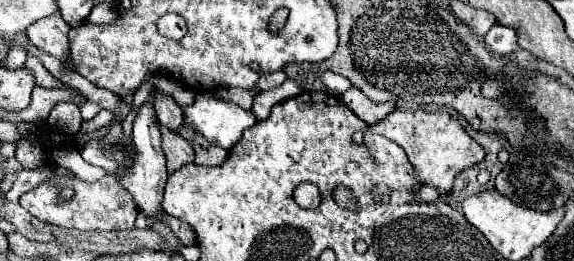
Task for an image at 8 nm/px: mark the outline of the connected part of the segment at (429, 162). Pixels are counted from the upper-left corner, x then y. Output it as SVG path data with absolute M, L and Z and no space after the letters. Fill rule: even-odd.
M394 110L384 118L382 122L370 126L372 132L396 142L398 146L404 148L408 160L414 166L414 172L418 174L418 180L424 186L434 186L442 196L446 196L452 190L454 176L478 162L484 160L486 152L482 150L480 144L476 144L460 126L460 122L448 114L448 112L404 112L404 110Z

